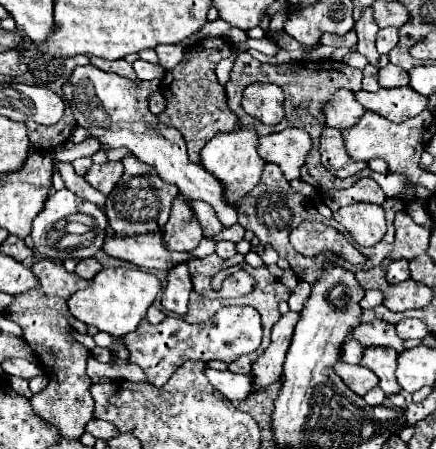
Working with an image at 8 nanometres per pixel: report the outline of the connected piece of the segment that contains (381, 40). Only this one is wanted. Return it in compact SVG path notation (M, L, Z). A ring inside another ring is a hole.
M385 27L385 29L379 29L377 33L377 51L383 55L383 53L389 53L395 45L397 45L399 37L397 37L397 27Z

